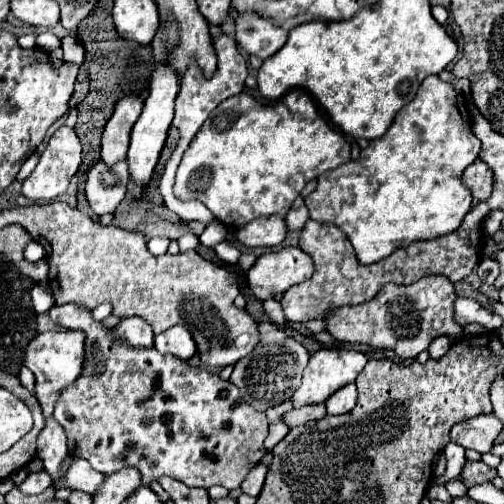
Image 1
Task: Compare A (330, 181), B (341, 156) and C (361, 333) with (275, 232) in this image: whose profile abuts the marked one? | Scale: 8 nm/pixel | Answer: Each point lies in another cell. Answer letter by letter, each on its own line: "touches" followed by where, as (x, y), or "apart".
A: apart
B: touches (260, 216)
C: apart

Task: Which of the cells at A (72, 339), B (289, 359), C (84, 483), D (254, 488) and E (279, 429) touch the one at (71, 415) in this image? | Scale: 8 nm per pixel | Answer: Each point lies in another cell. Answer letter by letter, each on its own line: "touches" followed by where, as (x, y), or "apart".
A: touches (82, 364)
B: touches (242, 397)
C: touches (91, 465)
D: touches (248, 473)
E: touches (265, 438)

